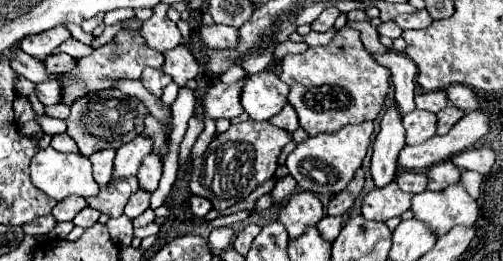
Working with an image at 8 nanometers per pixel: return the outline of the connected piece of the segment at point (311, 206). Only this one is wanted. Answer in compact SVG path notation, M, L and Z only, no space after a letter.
M296 193L290 201L280 209L278 221L286 227L290 239L296 239L306 233L308 227L318 227L324 219L324 207L314 193Z

